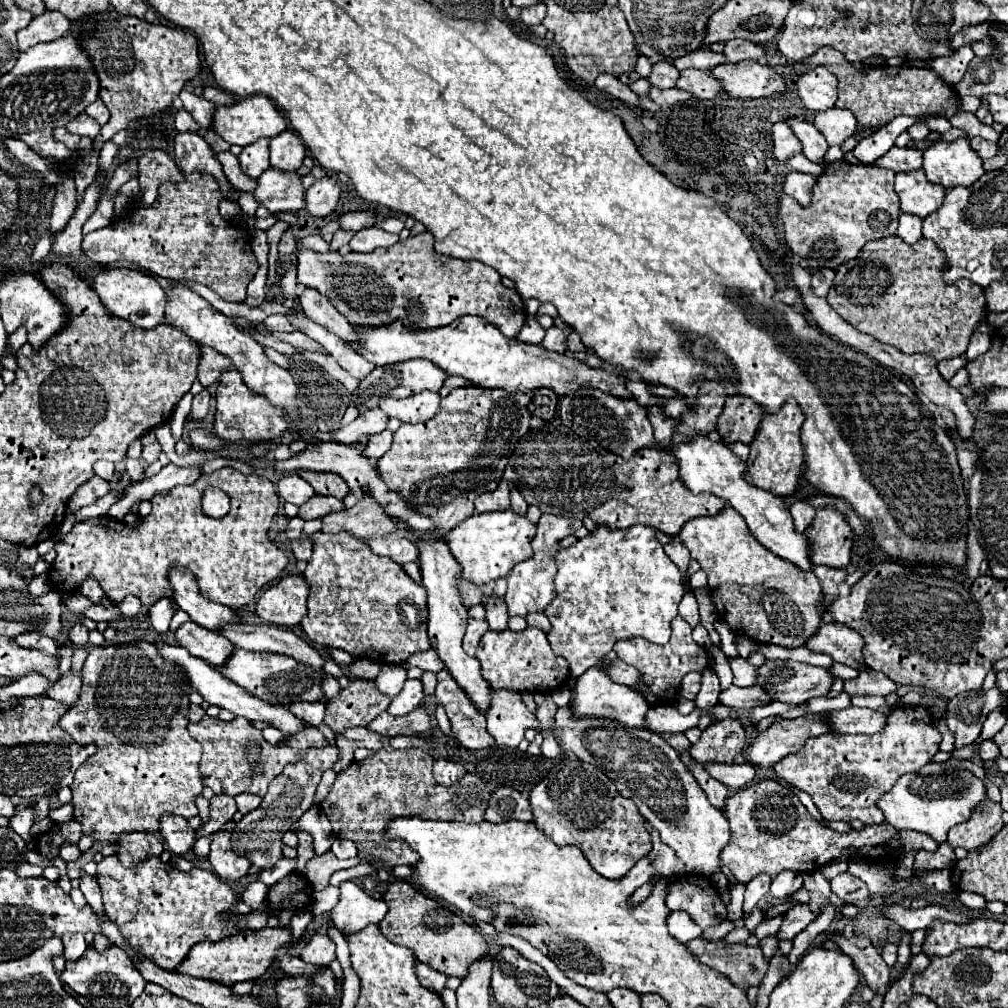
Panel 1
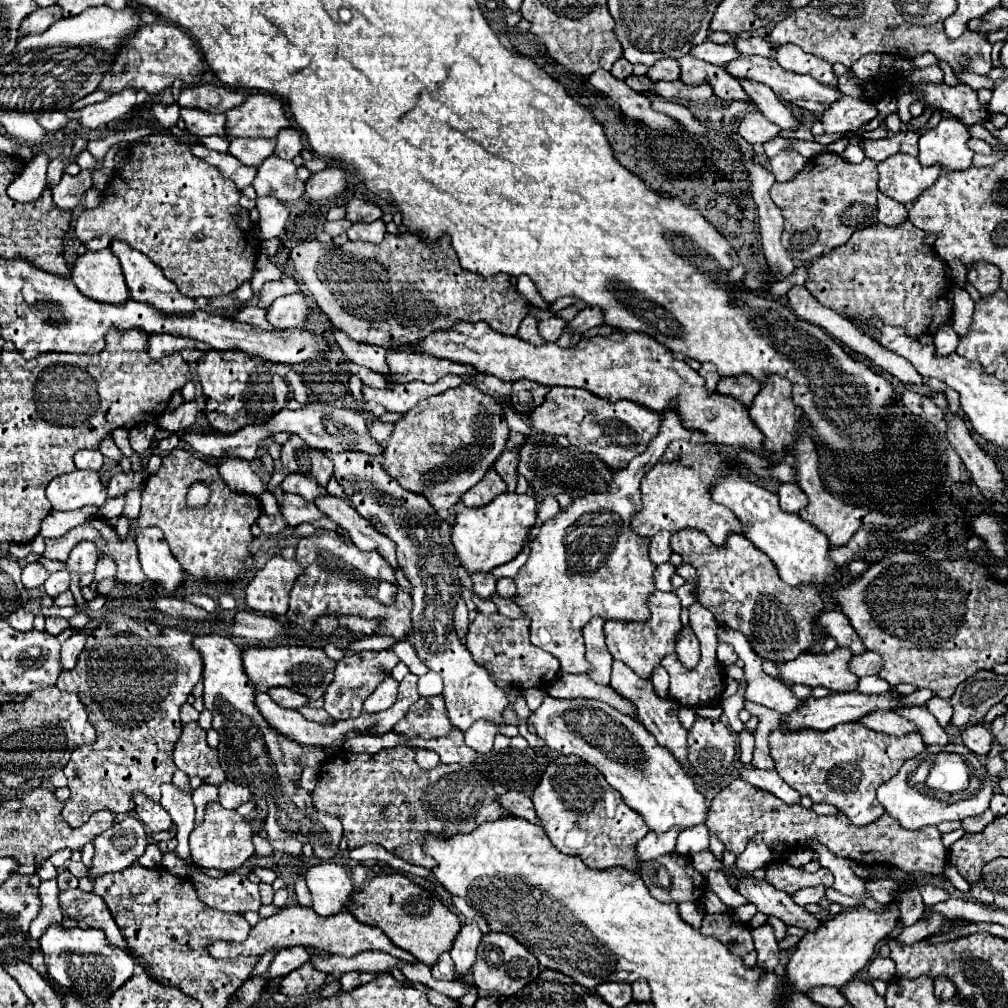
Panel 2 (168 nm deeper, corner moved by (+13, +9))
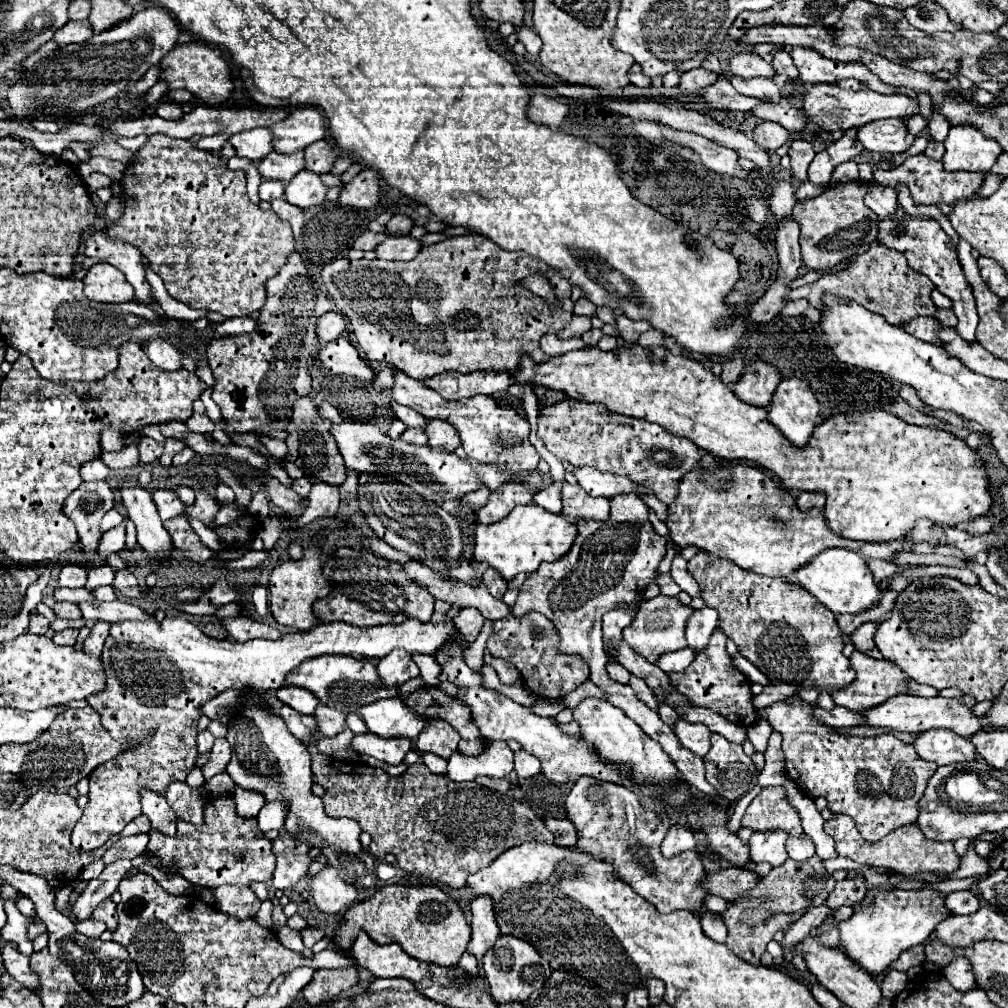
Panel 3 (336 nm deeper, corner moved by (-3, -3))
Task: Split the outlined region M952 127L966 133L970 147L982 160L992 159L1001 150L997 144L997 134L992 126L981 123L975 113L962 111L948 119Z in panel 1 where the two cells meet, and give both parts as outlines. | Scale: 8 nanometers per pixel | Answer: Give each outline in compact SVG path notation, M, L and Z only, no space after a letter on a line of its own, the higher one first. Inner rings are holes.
M962 111L953 115L951 119L948 119L952 127L962 129L966 133L966 138L973 138L975 136L981 137L986 141L997 141L996 131L993 130L992 126L981 123L977 119L975 113Z
M975 136L968 138L970 147L977 153L978 157L982 160L992 159L997 156L997 152L1001 150L996 142L986 141L985 139Z

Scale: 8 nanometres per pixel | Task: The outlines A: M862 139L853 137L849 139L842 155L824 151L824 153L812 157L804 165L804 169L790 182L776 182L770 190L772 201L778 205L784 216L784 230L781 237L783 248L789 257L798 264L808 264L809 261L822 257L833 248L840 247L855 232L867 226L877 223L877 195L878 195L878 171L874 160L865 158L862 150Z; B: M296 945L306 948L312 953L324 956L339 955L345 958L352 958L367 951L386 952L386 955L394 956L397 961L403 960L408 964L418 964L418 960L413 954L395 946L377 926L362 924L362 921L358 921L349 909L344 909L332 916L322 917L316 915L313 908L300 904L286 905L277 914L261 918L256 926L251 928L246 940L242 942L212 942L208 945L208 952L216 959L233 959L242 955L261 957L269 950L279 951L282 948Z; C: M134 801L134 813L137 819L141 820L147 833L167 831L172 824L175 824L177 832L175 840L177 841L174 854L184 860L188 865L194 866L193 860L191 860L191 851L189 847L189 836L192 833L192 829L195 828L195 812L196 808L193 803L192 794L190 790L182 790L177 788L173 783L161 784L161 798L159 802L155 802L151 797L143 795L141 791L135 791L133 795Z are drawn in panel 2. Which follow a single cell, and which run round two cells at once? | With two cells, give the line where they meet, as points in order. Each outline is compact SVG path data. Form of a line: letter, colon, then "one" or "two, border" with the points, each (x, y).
A: two, border (840, 157), (851, 162), (865, 159)
B: one
C: two, border (158, 803), (171, 817), (173, 823)

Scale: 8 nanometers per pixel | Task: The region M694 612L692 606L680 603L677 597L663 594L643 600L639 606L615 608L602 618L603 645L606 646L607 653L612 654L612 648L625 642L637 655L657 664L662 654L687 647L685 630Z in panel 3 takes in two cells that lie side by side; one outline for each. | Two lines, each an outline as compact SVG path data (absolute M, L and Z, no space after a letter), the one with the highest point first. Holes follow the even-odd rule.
M660 594L650 600L643 600L631 624L622 629L623 642L637 655L643 656L652 664L657 664L662 654L687 647L685 630L694 612L692 606L680 603L674 596Z
M638 606L615 608L602 618L603 645L606 646L608 654L612 654L612 648L623 642L622 629L631 624L637 609Z

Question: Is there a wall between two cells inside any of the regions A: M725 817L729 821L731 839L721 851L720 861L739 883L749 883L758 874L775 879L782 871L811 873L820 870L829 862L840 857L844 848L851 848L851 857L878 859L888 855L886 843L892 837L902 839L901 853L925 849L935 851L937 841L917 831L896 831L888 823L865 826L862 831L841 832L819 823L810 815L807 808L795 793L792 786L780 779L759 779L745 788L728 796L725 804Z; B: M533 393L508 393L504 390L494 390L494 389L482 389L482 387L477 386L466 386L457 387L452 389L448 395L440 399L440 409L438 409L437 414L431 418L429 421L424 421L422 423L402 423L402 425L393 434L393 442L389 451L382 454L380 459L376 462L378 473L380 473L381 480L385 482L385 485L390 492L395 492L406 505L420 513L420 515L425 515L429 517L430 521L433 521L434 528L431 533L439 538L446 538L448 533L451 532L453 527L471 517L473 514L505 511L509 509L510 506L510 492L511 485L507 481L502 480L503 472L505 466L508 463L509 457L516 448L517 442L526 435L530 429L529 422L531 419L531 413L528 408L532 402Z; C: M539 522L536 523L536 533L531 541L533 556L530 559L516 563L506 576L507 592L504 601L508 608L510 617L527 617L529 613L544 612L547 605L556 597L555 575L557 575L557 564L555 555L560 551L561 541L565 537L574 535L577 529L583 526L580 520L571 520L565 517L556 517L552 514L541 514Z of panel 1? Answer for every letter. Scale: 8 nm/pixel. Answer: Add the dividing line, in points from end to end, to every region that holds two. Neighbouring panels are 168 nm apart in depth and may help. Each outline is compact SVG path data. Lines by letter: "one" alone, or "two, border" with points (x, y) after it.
A: one
B: two, border (502, 480), (494, 489), (483, 492), (473, 502), (473, 510), (475, 512)
C: one

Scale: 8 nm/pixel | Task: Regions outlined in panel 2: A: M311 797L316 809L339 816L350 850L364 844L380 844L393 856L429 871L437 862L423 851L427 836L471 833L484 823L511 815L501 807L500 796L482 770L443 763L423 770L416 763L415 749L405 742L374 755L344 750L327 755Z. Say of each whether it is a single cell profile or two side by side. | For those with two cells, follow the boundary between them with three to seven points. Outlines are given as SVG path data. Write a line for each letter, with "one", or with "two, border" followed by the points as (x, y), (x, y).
A: one

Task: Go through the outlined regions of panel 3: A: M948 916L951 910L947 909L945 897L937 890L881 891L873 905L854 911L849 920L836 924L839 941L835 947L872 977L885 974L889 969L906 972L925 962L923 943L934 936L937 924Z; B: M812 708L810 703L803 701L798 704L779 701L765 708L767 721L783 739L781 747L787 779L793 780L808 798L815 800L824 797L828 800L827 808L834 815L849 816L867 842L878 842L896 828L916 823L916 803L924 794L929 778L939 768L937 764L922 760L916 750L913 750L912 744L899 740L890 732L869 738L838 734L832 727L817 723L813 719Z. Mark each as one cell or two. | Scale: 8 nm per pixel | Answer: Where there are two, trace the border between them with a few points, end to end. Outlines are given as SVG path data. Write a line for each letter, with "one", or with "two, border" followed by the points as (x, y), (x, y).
A: two, border (922, 945), (912, 945), (904, 949), (890, 965), (891, 968)
B: one

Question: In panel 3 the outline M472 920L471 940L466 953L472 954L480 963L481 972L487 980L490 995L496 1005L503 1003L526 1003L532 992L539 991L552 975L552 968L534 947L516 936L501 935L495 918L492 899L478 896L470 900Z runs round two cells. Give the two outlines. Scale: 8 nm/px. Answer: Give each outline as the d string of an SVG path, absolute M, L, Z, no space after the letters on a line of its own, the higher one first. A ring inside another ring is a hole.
M478 896L470 900L472 920L471 940L466 947L466 953L472 954L476 960L483 963L484 956L492 950L496 939L501 936L492 899L489 896Z
M501 935L492 950L480 964L484 979L487 980L490 995L496 1005L503 1003L526 1003L532 992L539 991L552 975L552 968L534 947L516 936Z

